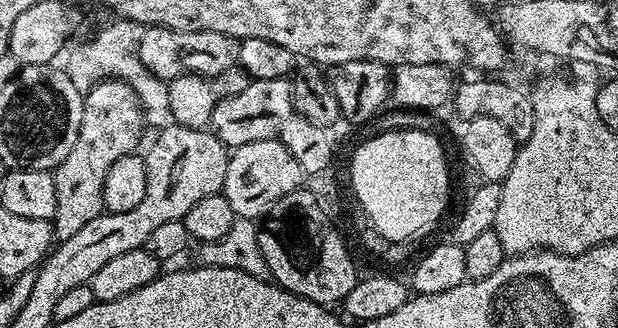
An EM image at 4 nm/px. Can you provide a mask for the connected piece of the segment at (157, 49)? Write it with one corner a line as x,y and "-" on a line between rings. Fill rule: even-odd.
162,26
144,27
141,34
141,62
157,78
173,81
191,73
199,76
219,76
239,63
239,41
234,36
213,30
173,30

